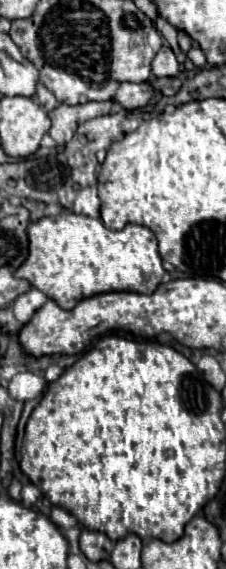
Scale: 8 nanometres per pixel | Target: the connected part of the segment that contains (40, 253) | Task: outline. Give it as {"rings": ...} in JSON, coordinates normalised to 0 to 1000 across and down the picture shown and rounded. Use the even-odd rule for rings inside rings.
{"rings":[[[274,373],[257,380],[195,380],[168,390],[142,390],[124,418],[133,446],[115,460],[80,471],[80,489],[124,492],[150,506],[186,510],[283,545],[319,545],[354,527],[460,513],[673,517],[735,482],[735,475],[717,471],[717,453],[699,446],[699,422],[681,408],[646,397],[558,394],[540,404],[478,404],[451,387],[354,380],[327,373]]]}

